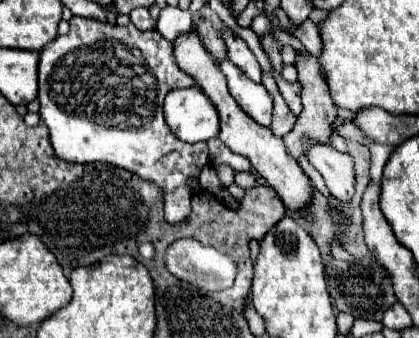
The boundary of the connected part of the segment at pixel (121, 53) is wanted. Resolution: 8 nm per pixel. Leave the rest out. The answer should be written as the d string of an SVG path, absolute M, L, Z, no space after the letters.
M72 17L70 19L70 33L64 35L64 37L56 37L54 41L50 41L50 45L46 45L42 51L40 51L40 91L38 91L38 99L40 99L40 117L42 121L46 123L46 127L50 129L50 141L52 141L52 147L56 151L58 157L62 157L64 161L70 161L70 163L94 163L94 161L100 161L100 163L112 163L116 167L122 167L126 171L132 171L136 173L138 177L146 179L146 181L154 181L158 187L164 189L164 213L166 213L166 219L170 223L180 223L186 219L186 215L190 213L190 197L192 197L192 191L190 191L190 185L188 181L198 177L202 167L206 167L210 163L210 157L208 157L208 145L206 143L184 143L180 141L166 125L164 121L164 113L162 113L162 103L164 103L164 97L168 91L172 89L180 89L180 87L192 87L194 85L194 79L184 73L178 63L176 63L176 57L174 57L174 45L170 41L166 41L158 31L140 31L136 29L132 23L122 27L122 25L110 25L110 23L100 23L98 19L86 19L86 17Z

